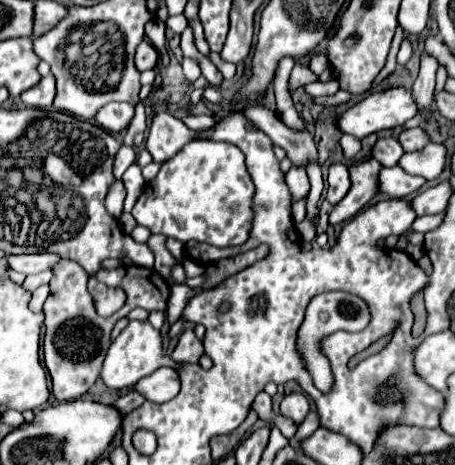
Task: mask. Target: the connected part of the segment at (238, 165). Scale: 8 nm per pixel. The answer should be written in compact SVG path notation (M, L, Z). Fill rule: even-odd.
M195 139L187 143L173 161L163 163L159 175L145 185L143 195L133 207L133 217L139 225L145 225L151 229L151 233L161 233L165 237L173 237L177 241L201 241L215 247L227 247L227 245L239 245L245 243L251 229L251 177L245 169L245 157L243 153L231 145L231 143L217 143L207 139Z

